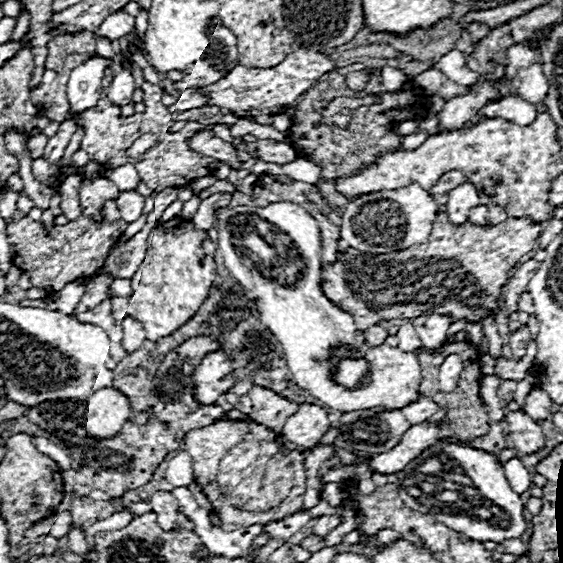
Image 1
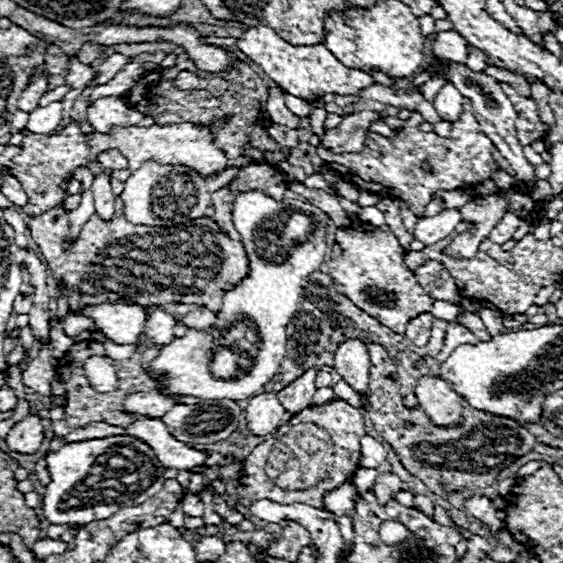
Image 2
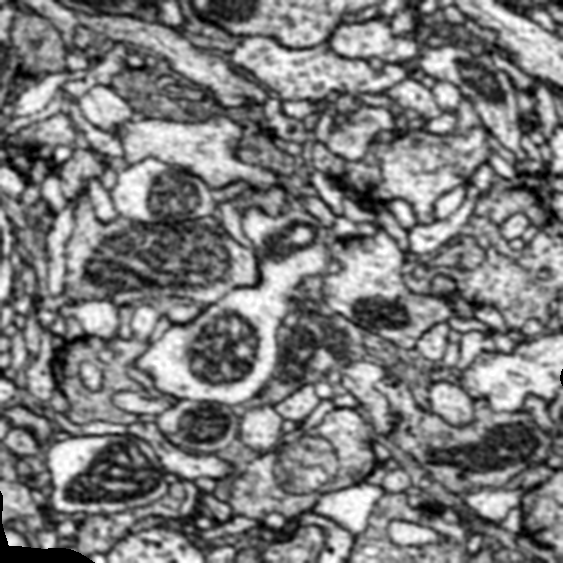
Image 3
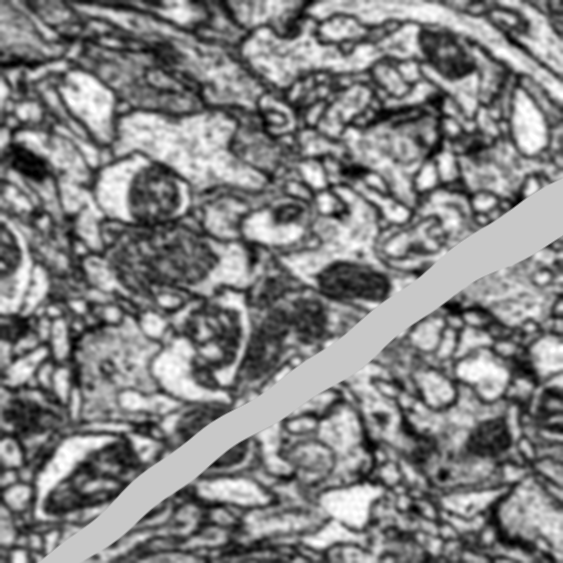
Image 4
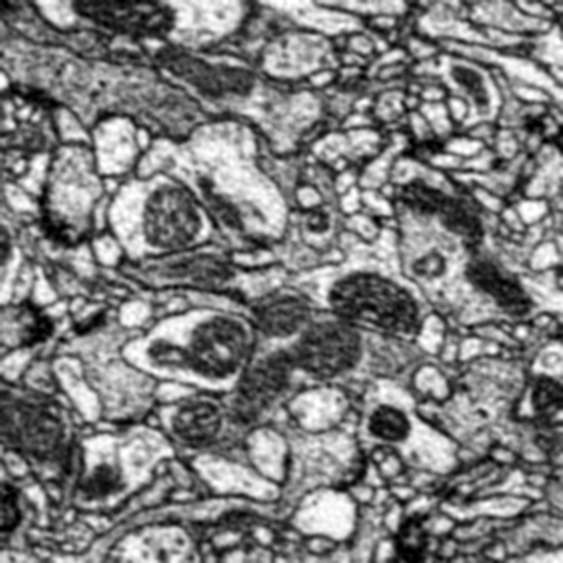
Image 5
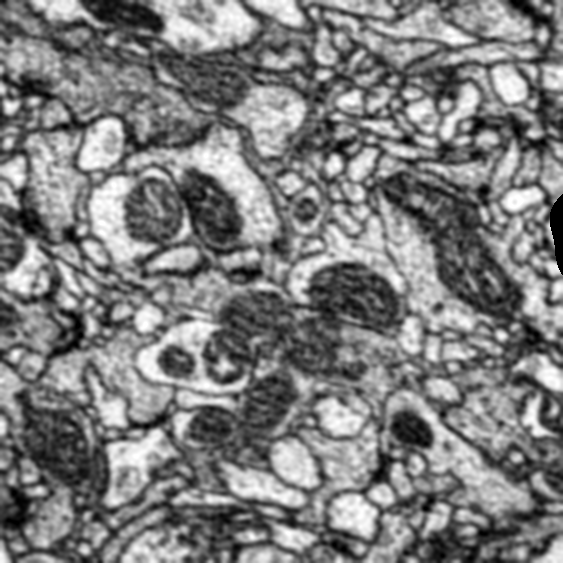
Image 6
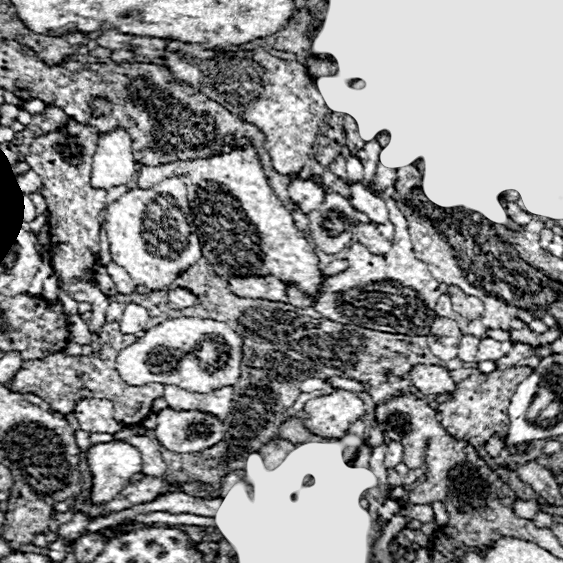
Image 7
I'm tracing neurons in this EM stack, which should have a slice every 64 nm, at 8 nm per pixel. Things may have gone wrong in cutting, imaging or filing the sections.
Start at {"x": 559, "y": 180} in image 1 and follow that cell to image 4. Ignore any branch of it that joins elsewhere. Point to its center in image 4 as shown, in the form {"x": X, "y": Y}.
{"x": 20, "y": 204}

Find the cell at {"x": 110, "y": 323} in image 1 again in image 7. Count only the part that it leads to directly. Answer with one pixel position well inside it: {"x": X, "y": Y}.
{"x": 489, "y": 350}

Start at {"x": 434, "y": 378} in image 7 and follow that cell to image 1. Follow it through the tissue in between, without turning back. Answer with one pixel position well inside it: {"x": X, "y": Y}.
{"x": 102, "y": 414}

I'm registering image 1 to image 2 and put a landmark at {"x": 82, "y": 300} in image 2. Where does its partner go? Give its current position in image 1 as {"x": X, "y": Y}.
{"x": 469, "y": 303}

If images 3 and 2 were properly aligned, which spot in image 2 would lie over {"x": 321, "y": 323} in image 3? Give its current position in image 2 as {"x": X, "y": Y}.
{"x": 323, "y": 308}

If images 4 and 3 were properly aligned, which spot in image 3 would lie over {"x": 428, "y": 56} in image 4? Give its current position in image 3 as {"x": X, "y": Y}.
{"x": 462, "y": 81}

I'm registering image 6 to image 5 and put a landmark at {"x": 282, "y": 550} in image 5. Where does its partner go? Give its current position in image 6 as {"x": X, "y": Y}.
{"x": 307, "y": 552}

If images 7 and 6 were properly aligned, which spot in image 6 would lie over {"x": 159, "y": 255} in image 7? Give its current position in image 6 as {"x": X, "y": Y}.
{"x": 144, "y": 240}

